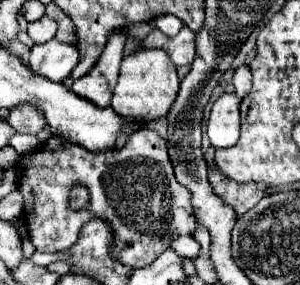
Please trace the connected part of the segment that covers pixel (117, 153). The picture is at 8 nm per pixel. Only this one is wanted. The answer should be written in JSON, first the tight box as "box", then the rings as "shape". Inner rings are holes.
{"box":[19,127,199,269],"shape":[[[151,127],[133,133],[123,149],[99,153],[85,151],[85,147],[55,135],[41,145],[33,159],[23,161],[19,191],[25,199],[23,213],[29,239],[37,251],[45,253],[71,247],[81,227],[89,219],[101,217],[113,227],[113,255],[121,263],[141,269],[167,251],[173,239],[181,235],[193,237],[199,225],[193,215],[189,189],[175,179],[167,141]],[[75,183],[85,185],[91,195],[91,205],[83,211],[73,211],[67,205],[67,193]]]}

